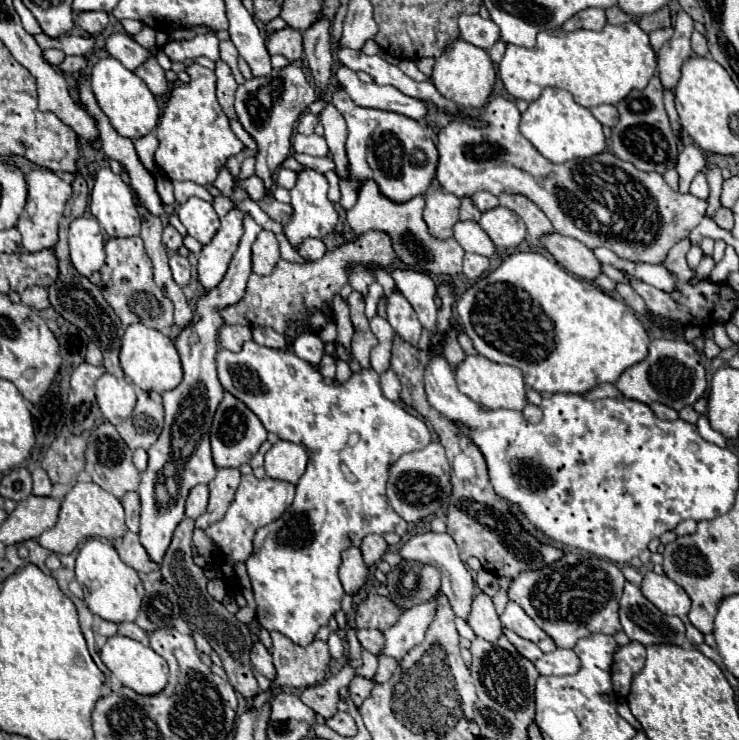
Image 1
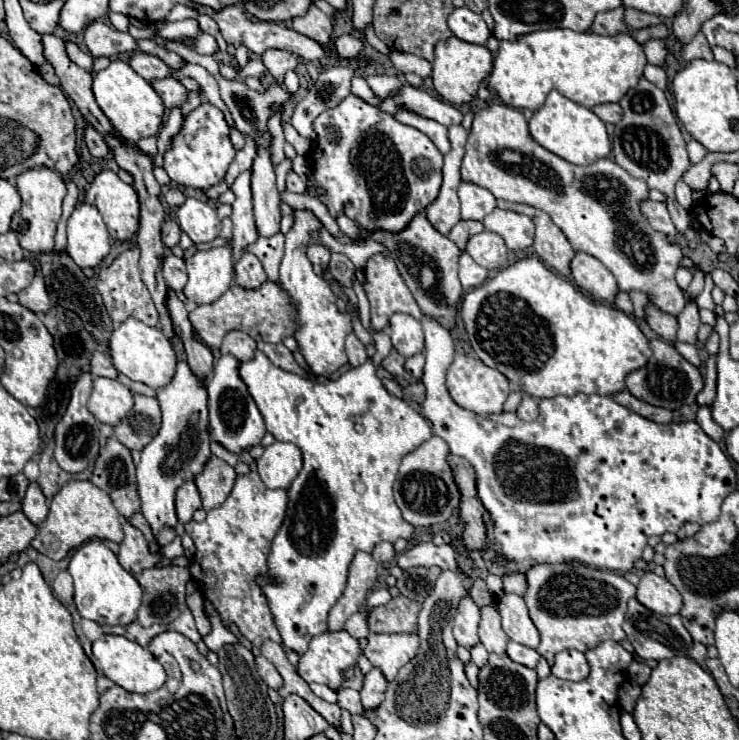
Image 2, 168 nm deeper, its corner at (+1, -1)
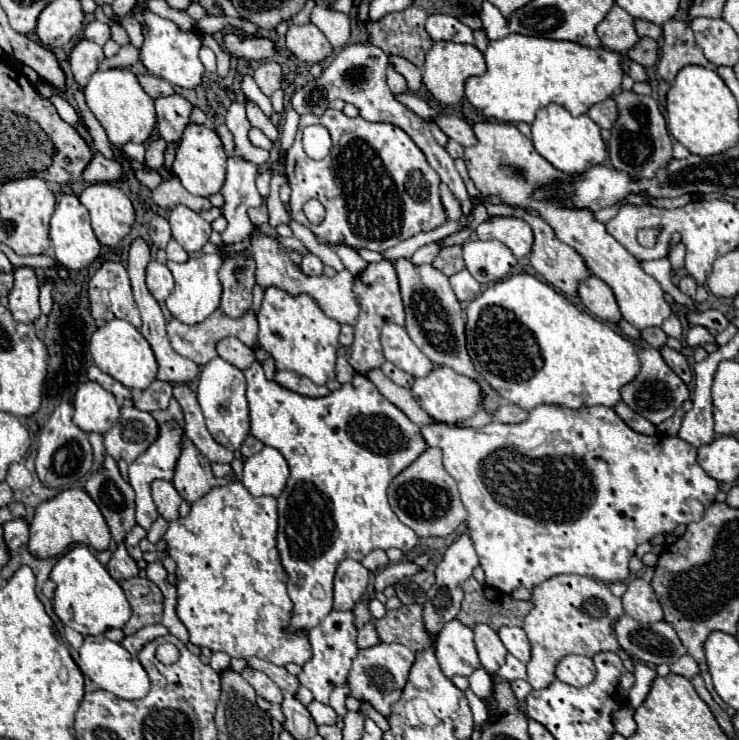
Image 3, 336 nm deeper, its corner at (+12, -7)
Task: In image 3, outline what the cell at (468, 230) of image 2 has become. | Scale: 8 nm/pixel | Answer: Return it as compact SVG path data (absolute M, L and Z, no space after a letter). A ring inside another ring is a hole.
M450 245L450 247L444 247L438 257L434 259L432 263L434 267L438 267L444 275L454 275L458 273L460 269L464 269L464 261L462 261L462 245Z

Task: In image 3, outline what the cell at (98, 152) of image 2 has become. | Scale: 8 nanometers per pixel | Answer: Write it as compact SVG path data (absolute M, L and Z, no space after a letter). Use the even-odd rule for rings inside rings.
M94 153L92 161L82 173L82 179L86 183L108 183L108 181L118 181L122 177L122 165L114 159L106 159L102 153Z

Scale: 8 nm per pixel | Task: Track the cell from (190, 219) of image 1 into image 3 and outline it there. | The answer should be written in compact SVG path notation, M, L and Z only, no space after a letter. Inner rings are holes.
M178 205L170 211L170 227L172 237L186 249L186 251L198 251L208 241L212 227L208 221L204 221L196 211Z

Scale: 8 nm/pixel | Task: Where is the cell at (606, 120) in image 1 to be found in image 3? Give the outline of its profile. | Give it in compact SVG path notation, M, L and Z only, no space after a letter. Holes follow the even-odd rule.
M612 97L602 101L602 103L592 105L588 111L588 117L602 129L610 129L612 123L616 121L616 115L618 115L618 111L616 111L616 103Z

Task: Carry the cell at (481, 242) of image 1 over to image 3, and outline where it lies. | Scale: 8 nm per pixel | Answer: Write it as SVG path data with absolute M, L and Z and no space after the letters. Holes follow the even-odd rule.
M496 239L466 241L462 247L466 269L482 285L490 285L504 279L516 265L516 257L512 255L512 251Z

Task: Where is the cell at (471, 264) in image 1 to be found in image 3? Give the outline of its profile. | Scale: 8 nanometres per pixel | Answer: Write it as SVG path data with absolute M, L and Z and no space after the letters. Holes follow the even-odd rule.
M466 269L458 271L456 275L452 275L450 285L452 285L458 301L470 301L480 293L480 283Z

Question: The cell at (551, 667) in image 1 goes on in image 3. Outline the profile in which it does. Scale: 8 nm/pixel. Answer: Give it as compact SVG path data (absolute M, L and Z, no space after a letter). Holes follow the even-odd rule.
M566 655L564 659L560 659L560 663L556 665L556 679L560 679L566 685L572 687L584 687L588 685L594 675L594 663L590 657L580 657L580 655Z

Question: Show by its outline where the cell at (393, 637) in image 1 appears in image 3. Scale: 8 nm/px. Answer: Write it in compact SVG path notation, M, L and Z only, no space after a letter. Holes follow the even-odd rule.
M378 643L374 647L360 649L356 659L352 661L352 669L348 675L350 695L354 695L360 701L368 701L374 709L378 709L386 717L390 713L390 705L400 697L400 693L406 685L412 663L414 663L414 653L400 643L390 643L390 645ZM374 669L384 669L384 671L374 671ZM374 673L378 673L378 675L374 675Z

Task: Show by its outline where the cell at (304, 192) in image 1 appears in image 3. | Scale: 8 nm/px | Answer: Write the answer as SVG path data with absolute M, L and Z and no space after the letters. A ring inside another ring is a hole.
M268 287L268 291L264 291L258 323L260 345L276 359L276 369L290 369L316 385L326 385L328 379L336 377L334 365L340 323L328 319L328 315L316 307L316 299L310 295L288 295L288 291L280 291L280 287Z

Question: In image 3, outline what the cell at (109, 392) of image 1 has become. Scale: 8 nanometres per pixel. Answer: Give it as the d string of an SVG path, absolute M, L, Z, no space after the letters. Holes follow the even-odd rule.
M82 383L74 395L72 421L86 433L106 433L120 415L120 407L110 391L98 383Z

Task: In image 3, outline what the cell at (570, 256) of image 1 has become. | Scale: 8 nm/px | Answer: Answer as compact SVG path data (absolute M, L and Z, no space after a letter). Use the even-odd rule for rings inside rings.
M590 275L588 279L584 279L584 283L580 283L578 295L582 303L590 309L590 313L596 315L598 319L610 321L610 323L618 323L622 319L614 293L602 279Z

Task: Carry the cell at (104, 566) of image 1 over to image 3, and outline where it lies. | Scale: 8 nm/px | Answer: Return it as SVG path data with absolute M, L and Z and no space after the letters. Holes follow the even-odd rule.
M76 545L64 557L60 557L50 573L50 579L56 583L54 613L64 625L76 629L84 637L102 635L112 627L124 627L132 615L132 607L128 607L128 599L122 587L110 577L106 567L92 555L86 545Z

